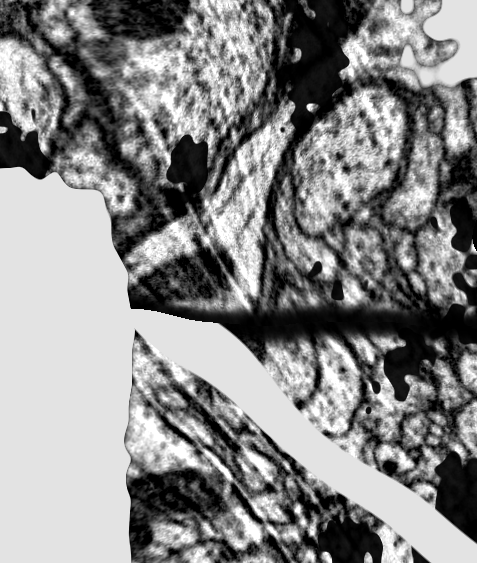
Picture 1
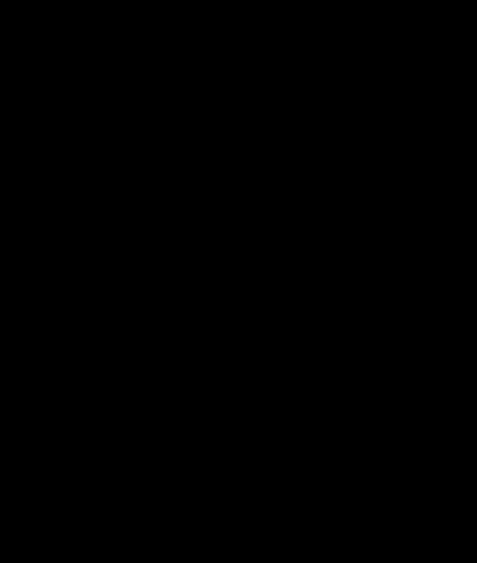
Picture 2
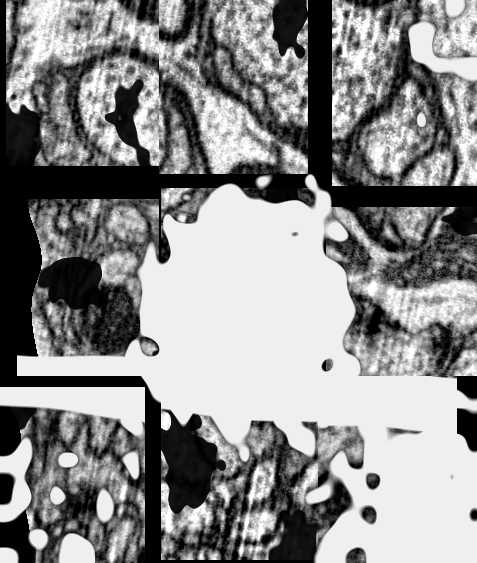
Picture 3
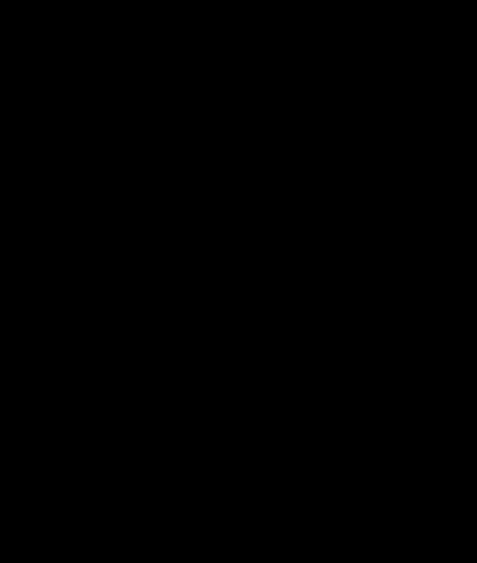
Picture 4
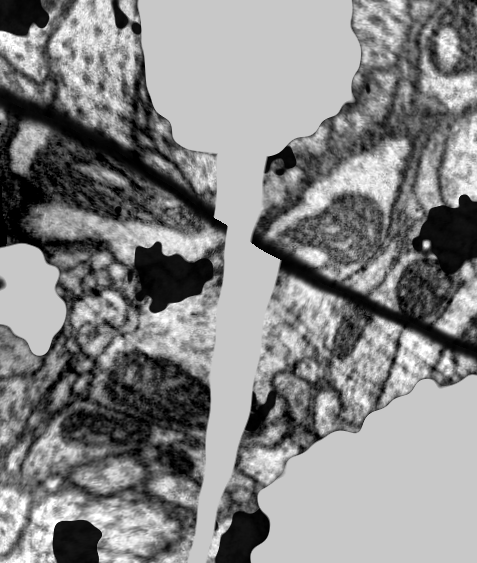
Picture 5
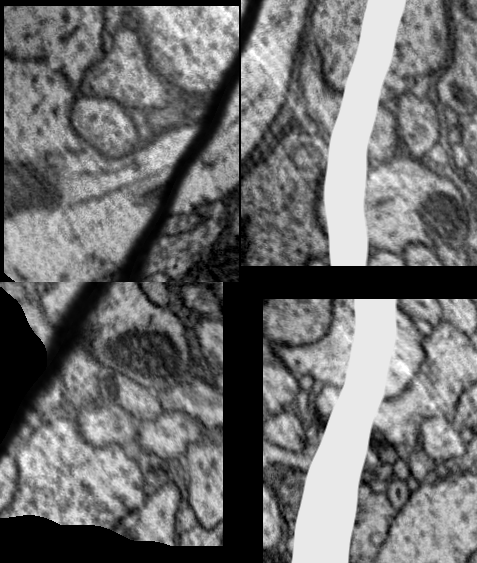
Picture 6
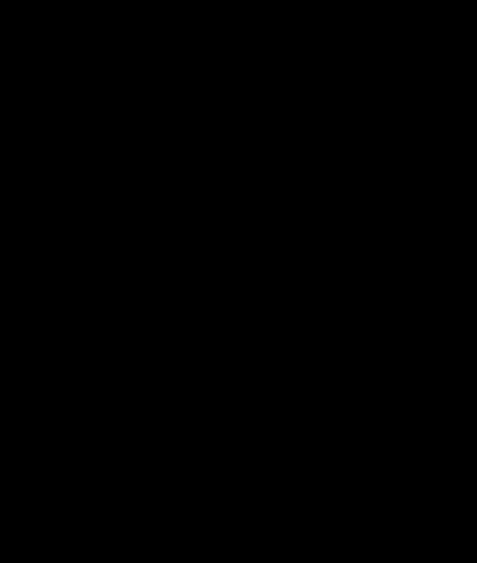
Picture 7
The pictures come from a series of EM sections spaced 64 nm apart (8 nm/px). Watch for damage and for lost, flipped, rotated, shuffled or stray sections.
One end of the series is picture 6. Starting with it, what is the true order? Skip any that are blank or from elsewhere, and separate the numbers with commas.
6, 1, 3, 5

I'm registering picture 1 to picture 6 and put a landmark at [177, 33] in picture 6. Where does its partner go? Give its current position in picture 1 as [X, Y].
[157, 114]

